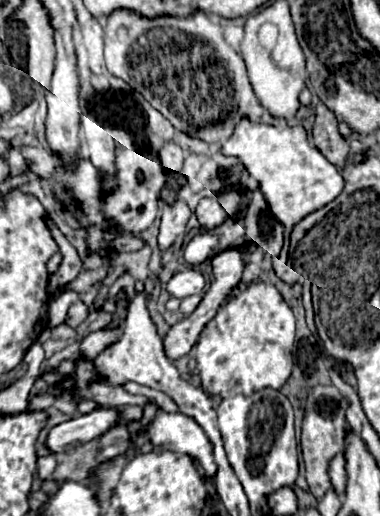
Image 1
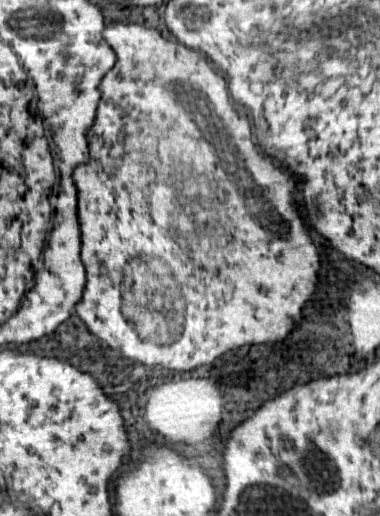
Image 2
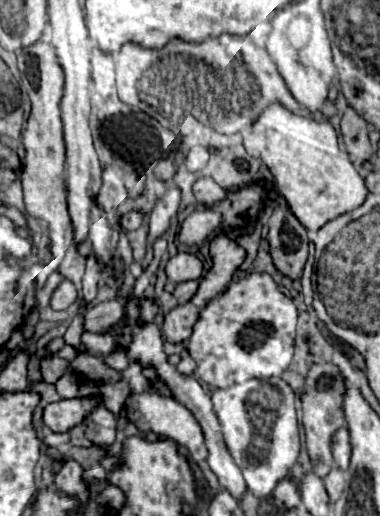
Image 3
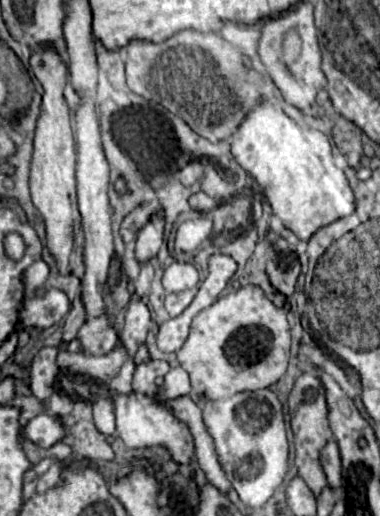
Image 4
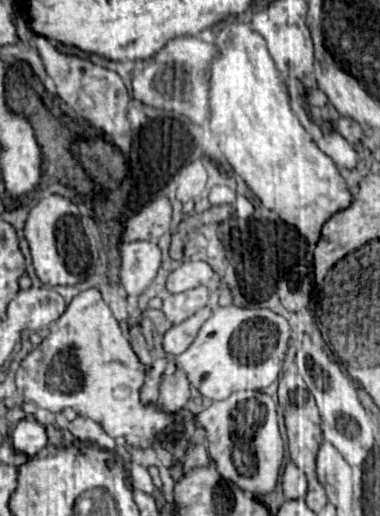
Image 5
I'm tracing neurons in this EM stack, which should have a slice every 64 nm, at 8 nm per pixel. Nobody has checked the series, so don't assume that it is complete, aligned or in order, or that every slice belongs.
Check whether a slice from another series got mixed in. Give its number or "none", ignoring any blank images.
2

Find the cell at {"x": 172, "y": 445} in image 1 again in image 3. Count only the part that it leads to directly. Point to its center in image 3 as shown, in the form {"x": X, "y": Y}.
{"x": 150, "y": 413}

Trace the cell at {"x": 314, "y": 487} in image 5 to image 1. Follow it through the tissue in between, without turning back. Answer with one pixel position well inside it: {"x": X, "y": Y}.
{"x": 324, "y": 427}

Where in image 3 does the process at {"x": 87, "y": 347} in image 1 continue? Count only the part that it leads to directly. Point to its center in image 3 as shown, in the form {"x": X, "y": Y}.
{"x": 102, "y": 316}

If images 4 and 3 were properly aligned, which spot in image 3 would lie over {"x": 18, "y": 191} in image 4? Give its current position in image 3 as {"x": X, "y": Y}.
{"x": 10, "y": 201}

